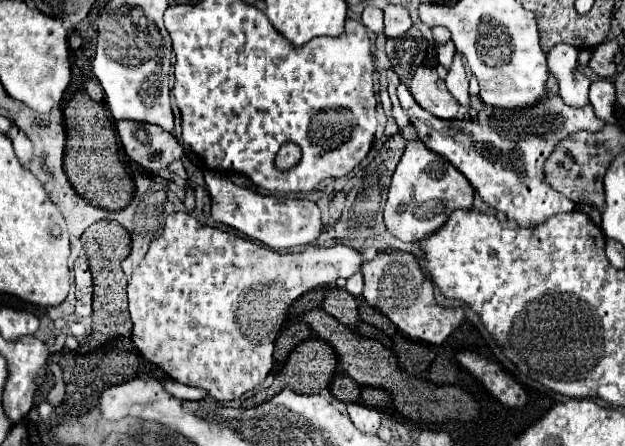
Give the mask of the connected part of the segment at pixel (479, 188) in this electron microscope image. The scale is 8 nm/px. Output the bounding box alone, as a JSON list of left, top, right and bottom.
[398,85,606,227]

